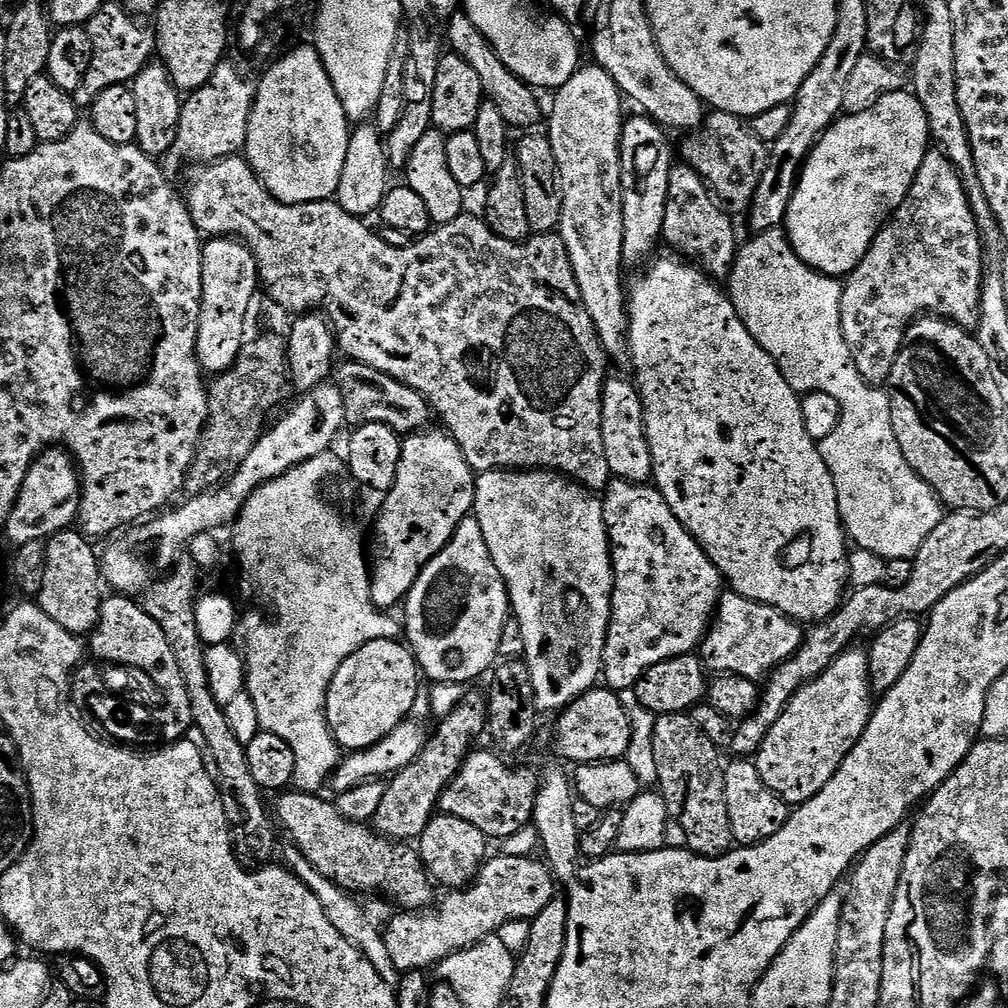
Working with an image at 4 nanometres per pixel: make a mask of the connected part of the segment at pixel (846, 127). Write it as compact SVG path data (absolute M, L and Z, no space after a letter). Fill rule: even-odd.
M885 91L875 103L857 112L860 112L857 116L844 114L833 120L812 144L803 161L800 181L788 200L788 213L784 216L783 227L796 256L817 272L833 278L847 277L860 265L872 239L906 198L922 166L924 154L930 148L928 119L922 110L922 102L918 102L911 91Z

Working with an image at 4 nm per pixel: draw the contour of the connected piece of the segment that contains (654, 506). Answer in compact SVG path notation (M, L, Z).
M613 478L609 480L608 487L603 489L602 503L604 506L604 525L608 528L608 539L612 553L612 610L608 615L608 633L604 635L602 680L609 689L621 690L620 688L626 687L627 684L628 687L635 685L636 679L652 664L668 660L672 656L689 655L699 645L710 622L710 617L713 615L714 609L722 595L722 577L714 566L714 562L710 562L710 558L702 550L699 542L688 533L686 526L682 526L682 522L676 517L674 510L670 510L670 506L665 502L659 488L649 486L647 483L635 484L629 480Z

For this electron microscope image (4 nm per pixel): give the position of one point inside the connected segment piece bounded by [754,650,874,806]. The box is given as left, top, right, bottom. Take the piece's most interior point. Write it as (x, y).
(803, 748)

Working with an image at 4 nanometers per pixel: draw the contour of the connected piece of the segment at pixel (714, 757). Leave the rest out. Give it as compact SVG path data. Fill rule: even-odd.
M665 712L655 717L656 725L652 728L652 760L656 763L656 780L660 783L660 792L664 795L663 807L666 809L669 817L678 822L678 826L682 826L682 831L686 834L686 842L688 843L687 851L696 852L700 856L722 856L725 852L733 847L734 841L732 831L730 830L730 814L726 810L726 798L724 797L724 773L718 753L718 745L710 738L706 738L703 730L694 723L691 715L683 712Z

